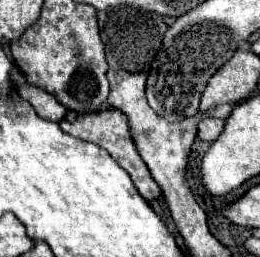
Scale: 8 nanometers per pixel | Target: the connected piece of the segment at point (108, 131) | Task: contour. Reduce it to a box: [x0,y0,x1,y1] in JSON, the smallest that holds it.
[60,109,160,201]

